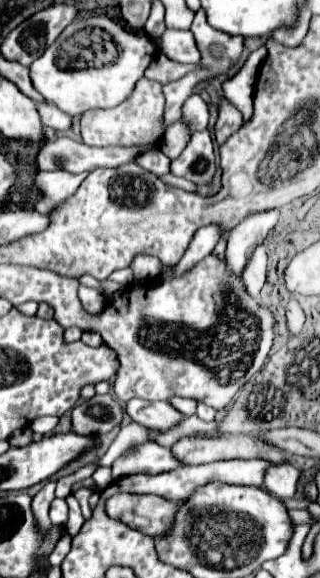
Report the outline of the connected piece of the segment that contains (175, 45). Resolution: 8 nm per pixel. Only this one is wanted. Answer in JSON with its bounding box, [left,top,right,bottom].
[160,29,200,63]

